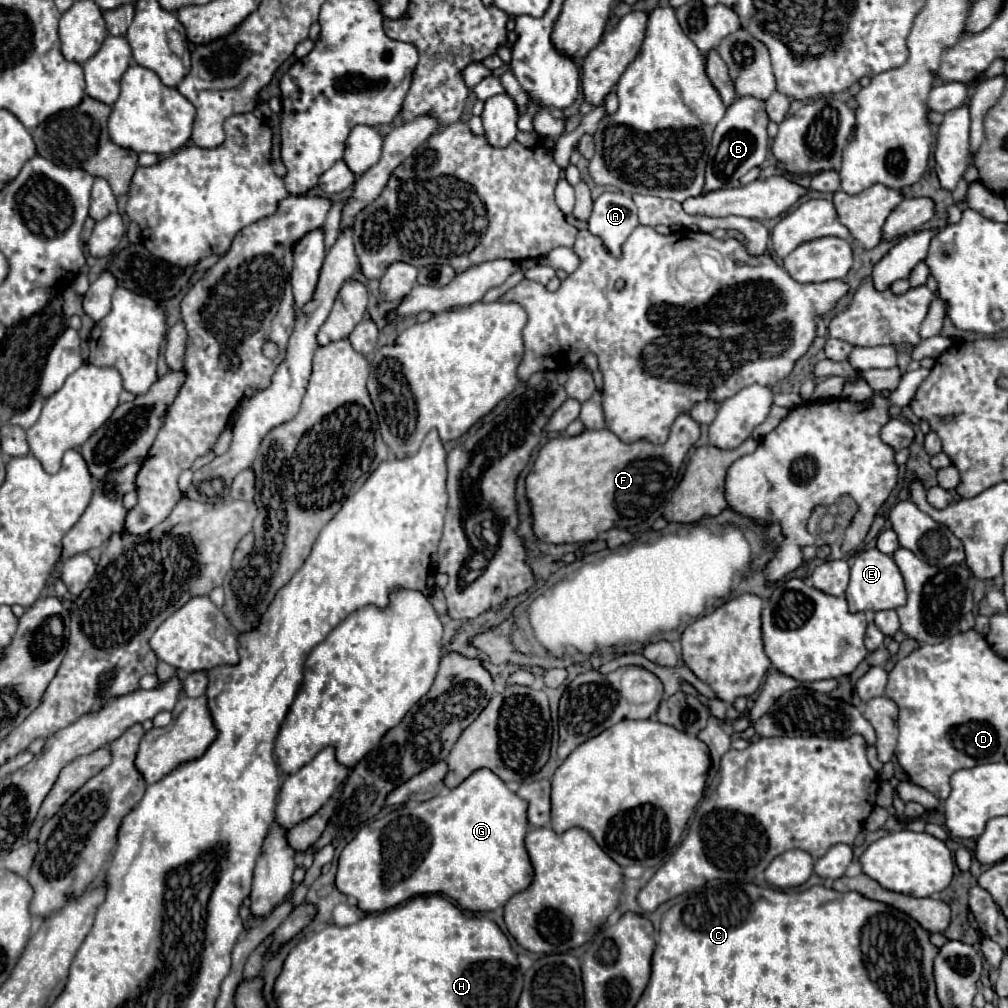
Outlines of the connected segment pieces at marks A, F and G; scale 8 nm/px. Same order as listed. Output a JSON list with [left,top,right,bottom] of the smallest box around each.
[[588,193,638,255],[526,413,700,543],[336,769,534,913]]

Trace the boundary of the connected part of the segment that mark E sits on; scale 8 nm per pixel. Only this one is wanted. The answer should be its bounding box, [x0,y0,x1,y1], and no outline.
[846,549,906,613]

